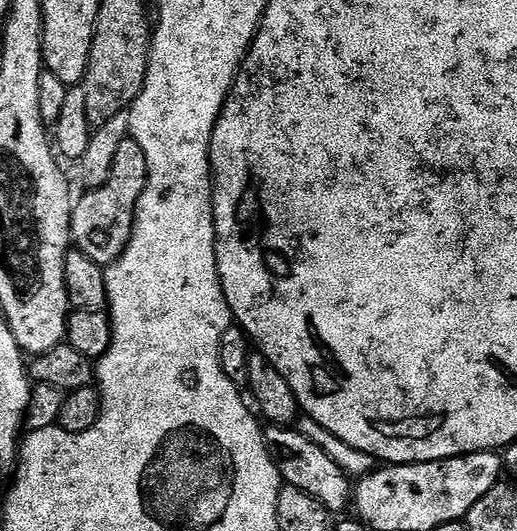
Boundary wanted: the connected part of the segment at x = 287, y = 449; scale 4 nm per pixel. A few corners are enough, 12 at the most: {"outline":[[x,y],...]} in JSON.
{"outline":[[287,426],[266,429],[284,485],[333,514],[348,511],[353,480]]}

